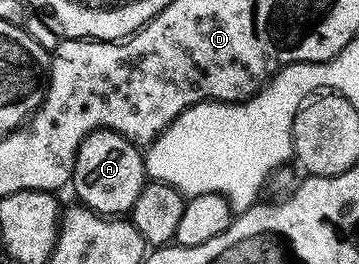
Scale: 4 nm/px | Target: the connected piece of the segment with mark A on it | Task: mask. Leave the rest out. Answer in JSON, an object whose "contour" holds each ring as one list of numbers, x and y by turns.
{"contour":[[93,131,80,145,74,162,72,188,83,207,107,217,125,216,134,208,140,189,148,182,143,152,119,131]]}

